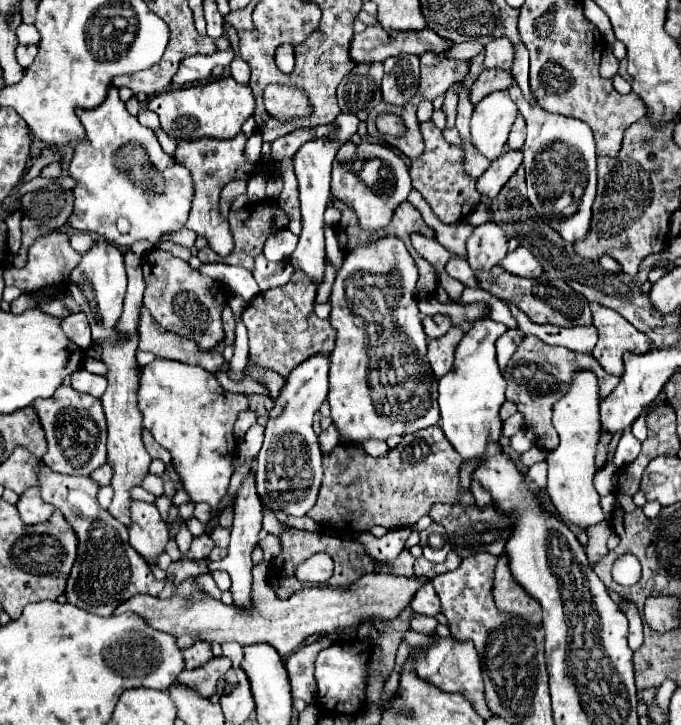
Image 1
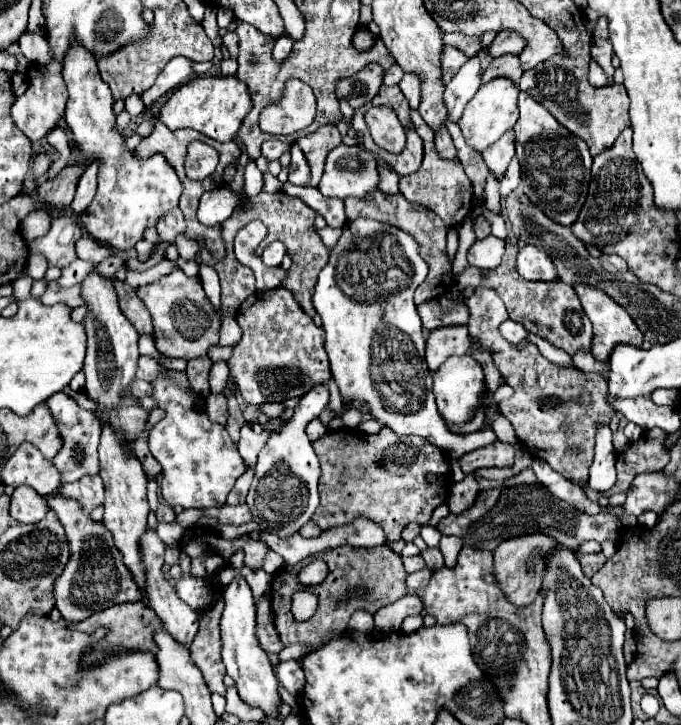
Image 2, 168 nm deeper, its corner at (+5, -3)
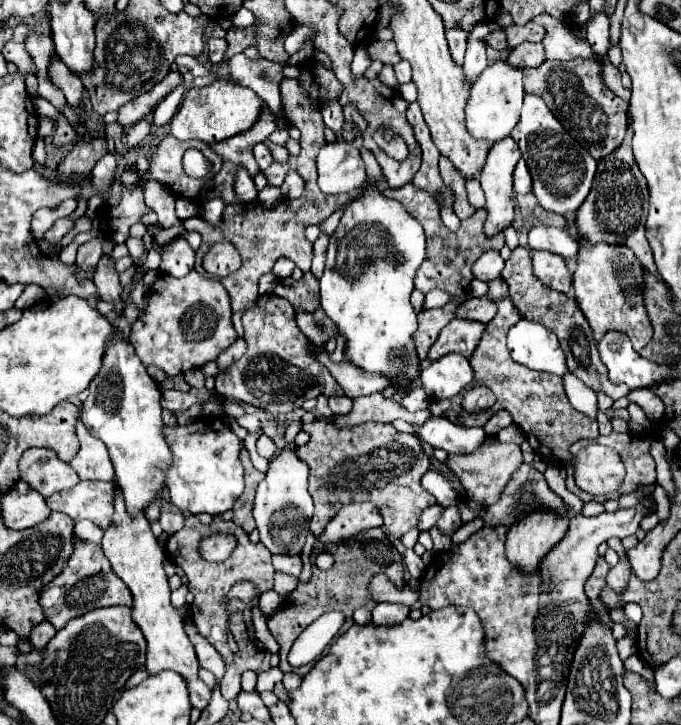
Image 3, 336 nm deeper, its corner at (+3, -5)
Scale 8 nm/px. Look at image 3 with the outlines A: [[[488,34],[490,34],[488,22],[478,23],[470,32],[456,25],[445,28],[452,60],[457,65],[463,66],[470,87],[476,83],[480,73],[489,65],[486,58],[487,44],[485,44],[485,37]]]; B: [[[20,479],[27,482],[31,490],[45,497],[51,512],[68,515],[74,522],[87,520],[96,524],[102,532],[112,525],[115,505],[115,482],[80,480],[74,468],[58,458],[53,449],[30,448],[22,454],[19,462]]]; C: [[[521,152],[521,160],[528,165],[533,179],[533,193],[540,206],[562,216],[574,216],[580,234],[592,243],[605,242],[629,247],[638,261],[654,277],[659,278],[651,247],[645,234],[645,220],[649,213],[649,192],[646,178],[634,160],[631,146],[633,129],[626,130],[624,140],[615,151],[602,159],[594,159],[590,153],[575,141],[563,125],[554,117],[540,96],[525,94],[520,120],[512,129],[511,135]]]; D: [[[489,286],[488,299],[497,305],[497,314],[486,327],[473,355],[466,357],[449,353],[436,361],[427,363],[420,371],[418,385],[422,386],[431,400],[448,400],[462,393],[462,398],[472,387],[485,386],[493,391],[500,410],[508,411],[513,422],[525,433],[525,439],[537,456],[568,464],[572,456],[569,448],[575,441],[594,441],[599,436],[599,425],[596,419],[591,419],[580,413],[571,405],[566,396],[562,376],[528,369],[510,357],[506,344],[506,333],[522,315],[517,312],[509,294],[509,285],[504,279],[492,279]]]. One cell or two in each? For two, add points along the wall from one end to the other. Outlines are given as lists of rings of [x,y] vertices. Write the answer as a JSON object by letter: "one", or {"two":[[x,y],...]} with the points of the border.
{"A":{"two":[[468,32],[465,49],[463,65]]},"B":{"two":[[80,480],[70,488],[58,490],[45,498]]},"C":{"two":[[597,160],[590,190],[574,215]]},"D":{"two":[[469,359],[468,362],[473,371],[473,377],[460,392]]}}

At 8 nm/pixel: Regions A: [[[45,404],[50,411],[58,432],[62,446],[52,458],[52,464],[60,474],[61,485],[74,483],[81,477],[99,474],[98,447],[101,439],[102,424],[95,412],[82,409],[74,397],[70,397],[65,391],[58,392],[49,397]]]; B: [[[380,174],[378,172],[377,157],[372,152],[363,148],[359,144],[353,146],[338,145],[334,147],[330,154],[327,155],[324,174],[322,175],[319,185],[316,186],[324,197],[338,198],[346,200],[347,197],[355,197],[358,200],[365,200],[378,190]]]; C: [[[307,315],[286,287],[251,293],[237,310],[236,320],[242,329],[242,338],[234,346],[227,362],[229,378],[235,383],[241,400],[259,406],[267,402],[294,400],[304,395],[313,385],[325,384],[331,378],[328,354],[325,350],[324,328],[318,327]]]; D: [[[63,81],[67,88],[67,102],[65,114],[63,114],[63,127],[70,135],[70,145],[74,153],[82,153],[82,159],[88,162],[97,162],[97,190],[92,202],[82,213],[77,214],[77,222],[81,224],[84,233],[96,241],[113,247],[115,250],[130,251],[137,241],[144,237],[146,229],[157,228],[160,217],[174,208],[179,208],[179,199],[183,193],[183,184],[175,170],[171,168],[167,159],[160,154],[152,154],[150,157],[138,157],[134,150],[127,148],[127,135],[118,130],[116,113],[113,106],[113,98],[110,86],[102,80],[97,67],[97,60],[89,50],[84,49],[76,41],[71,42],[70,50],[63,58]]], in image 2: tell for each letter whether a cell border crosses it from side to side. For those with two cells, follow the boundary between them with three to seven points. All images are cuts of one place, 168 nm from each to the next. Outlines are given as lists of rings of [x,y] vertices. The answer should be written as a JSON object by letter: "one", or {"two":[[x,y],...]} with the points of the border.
{"A":"one","B":"one","C":"one","D":"one"}

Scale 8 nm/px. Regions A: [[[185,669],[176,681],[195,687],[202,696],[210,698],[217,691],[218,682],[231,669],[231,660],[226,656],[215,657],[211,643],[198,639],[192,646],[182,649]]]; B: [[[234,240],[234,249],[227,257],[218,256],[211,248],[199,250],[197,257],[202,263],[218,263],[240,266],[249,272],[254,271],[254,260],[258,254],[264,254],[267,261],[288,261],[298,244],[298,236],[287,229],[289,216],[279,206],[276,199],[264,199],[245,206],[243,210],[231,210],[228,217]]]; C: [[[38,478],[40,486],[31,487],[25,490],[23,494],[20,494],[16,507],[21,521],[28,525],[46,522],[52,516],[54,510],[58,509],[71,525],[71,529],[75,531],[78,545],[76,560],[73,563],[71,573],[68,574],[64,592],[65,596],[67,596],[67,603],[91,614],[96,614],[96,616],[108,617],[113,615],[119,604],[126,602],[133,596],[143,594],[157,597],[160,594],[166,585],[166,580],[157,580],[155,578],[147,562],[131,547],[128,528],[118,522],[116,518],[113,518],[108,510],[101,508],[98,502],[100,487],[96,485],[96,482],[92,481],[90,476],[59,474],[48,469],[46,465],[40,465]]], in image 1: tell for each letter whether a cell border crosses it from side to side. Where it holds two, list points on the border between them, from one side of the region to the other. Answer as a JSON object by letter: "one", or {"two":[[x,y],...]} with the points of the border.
{"A":{"two":[[214,655],[193,669],[185,669]]},"B":{"two":[[286,229],[278,229],[271,233],[264,241],[263,252]]},"C":{"two":[[38,486],[42,499],[55,508]]}}

